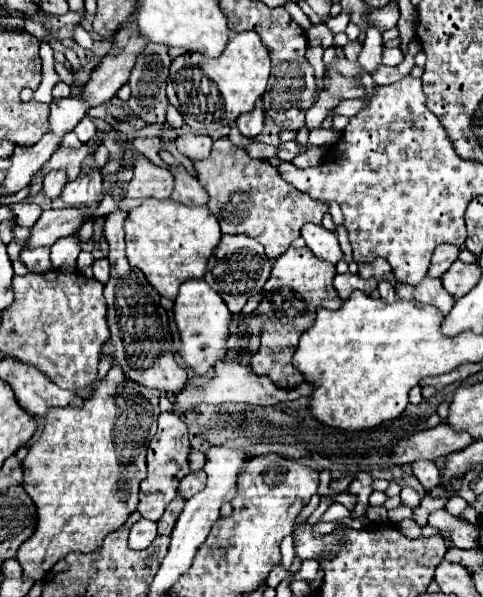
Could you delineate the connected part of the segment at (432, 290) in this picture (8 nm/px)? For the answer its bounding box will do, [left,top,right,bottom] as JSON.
[395,277,455,315]

